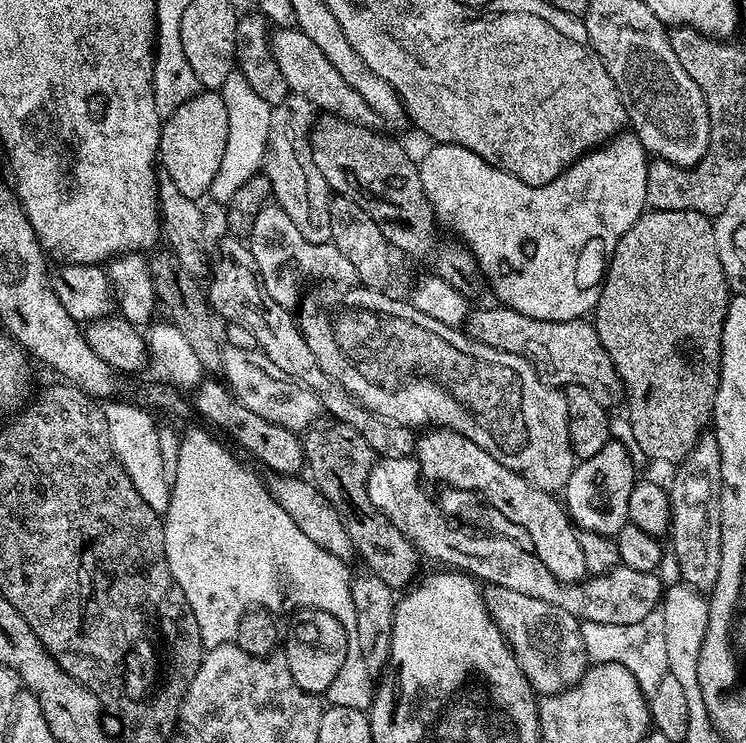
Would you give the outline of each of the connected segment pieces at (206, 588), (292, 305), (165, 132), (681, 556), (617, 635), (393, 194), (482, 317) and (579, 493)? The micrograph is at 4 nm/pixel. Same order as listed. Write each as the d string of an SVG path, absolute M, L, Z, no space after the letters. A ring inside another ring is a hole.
M222 442L220 452L188 452L188 460L196 460L196 464L188 464L188 468L180 468L180 476L175 475L168 509L162 513L164 522L164 545L166 546L166 562L170 566L170 574L174 574L174 582L182 586L182 594L186 594L186 602L190 602L190 610L194 610L194 618L198 622L200 638L205 649L217 648L220 644L235 641L236 622L240 618L242 606L272 606L276 600L276 564L292 576L292 592L298 599L312 606L319 605L342 626L348 635L346 658L334 674L334 682L330 682L326 693L327 703L331 706L350 706L350 710L368 712L372 706L374 695L374 676L368 671L362 658L362 649L358 647L358 630L354 622L354 598L351 583L353 573L348 573L349 565L339 560L334 554L322 550L274 502L268 493L267 483L259 480L238 457L232 448Z
M275 202L268 203L258 214L258 218L254 218L254 230L250 230L246 243L252 252L256 273L264 284L266 294L270 294L270 298L274 298L274 302L278 302L278 306L283 308L295 309L305 295L306 289L313 282L337 280L340 283L337 285L348 286L356 280L354 266L350 258L342 254L342 250L338 250L331 242L327 244L306 242L298 226L290 222L286 210L282 210ZM311 280L316 281L311 282Z
M216 90L196 93L163 121L157 152L161 167L174 186L191 200L199 201L209 193L225 154L228 129L225 102Z
M706 430L690 454L675 465L676 473L668 488L668 501L672 503L672 552L676 555L679 579L701 594L711 593L718 582L720 565L720 475L722 458L718 450L716 433Z
M655 610L646 614L646 618L642 618L642 622L634 622L626 626L583 622L580 629L582 630L582 646L586 650L589 661L592 664L618 662L622 666L626 666L626 670L630 670L630 674L634 674L645 697L652 696L654 689L662 683L662 678L669 675L663 611Z
M324 114L320 117L313 123L310 133L312 157L314 166L322 170L322 178L326 178L329 189L335 195L358 202L366 214L371 214L372 208L376 210L376 204L372 202L378 198L394 200L396 206L400 204L400 216L416 216L420 220L426 214L428 199L417 161L408 157L407 150L398 141L375 132L375 127L356 124L342 116Z
M495 306L496 308L473 307L468 313L466 331L473 340L482 342L486 346L494 346L506 354L518 354L531 364L542 382L552 385L554 388L563 389L565 384L582 386L582 390L590 390L592 397L603 408L615 409L616 403L625 399L625 386L620 380L618 370L610 358L610 354L602 346L596 328L592 322L581 318L579 320L567 320L566 322L546 322L535 320L526 314L518 314L518 310Z
M612 438L598 450L598 454L580 460L572 469L562 500L577 529L612 538L618 530L622 530L624 524L629 523L630 490L634 490L637 482L638 475L636 476L636 468L632 465L631 454L616 438Z

